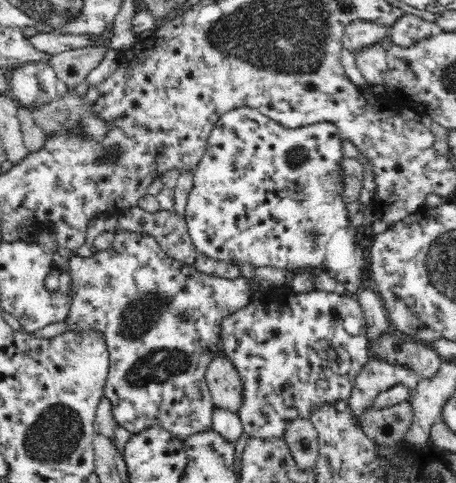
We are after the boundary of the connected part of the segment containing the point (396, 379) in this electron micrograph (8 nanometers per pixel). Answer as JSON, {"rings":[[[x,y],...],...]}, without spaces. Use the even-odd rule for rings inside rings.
{"rings":[[[374,357],[369,358],[361,373],[355,378],[354,389],[348,398],[354,418],[359,421],[378,394],[396,385],[408,387],[410,402],[418,381],[416,373],[408,367],[378,361]]]}

